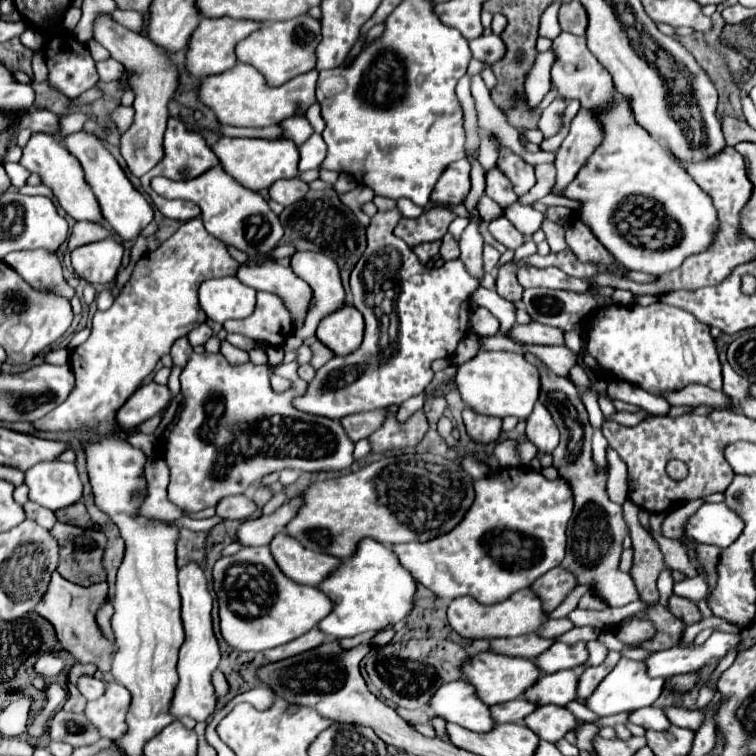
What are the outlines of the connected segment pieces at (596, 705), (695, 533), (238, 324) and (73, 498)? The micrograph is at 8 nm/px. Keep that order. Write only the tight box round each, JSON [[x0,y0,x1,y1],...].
[[584,659,664,717],[684,503,742,547],[224,293,292,345],[24,461,82,511]]

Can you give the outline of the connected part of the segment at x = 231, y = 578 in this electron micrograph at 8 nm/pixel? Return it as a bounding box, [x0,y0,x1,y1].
[214,547,332,651]

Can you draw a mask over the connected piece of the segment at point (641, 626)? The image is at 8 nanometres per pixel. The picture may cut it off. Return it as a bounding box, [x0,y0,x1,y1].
[614,617,656,649]

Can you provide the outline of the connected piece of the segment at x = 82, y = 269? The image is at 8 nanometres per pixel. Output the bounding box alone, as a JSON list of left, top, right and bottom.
[72,237,122,285]

